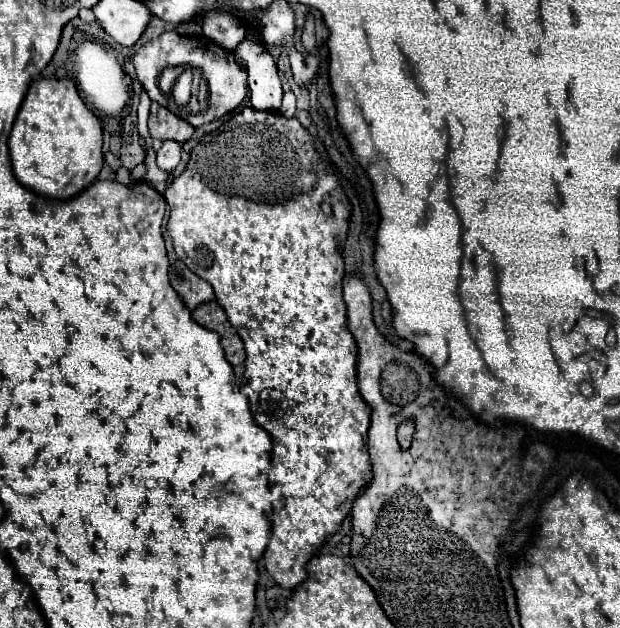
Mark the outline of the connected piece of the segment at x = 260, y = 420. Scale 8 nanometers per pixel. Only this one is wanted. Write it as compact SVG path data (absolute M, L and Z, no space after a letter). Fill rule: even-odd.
M245 107L245 109L243 109L241 113L237 113L231 121L227 121L227 123L225 123L223 127L219 127L217 131L205 135L205 137L201 139L201 143L197 143L197 145L193 147L187 169L181 173L181 177L177 177L177 179L171 183L171 185L167 187L167 191L165 191L165 201L167 201L167 205L171 207L169 221L167 221L167 233L169 233L171 241L173 241L175 253L179 255L179 259L181 259L191 271L195 271L195 275L199 275L201 279L207 279L207 281L211 283L211 287L213 287L213 291L215 291L217 303L225 309L225 313L227 313L231 325L237 329L237 333L241 335L241 339L243 339L243 343L245 343L247 359L245 359L245 373L243 373L241 393L249 399L249 407L251 407L251 413L253 413L257 425L261 425L261 427L271 435L271 447L269 447L269 453L271 453L271 465L269 465L269 467L271 467L271 475L269 475L269 483L271 483L271 495L273 495L273 515L271 515L273 531L271 531L269 547L267 547L267 551L265 551L265 567L267 567L267 571L273 575L273 579L275 579L281 587L285 587L285 589L295 589L299 583L303 583L303 579L307 579L307 561L317 553L317 549L325 543L325 539L337 531L337 527L343 523L343 505L353 503L353 499L361 493L361 489L371 481L371 475L373 475L373 471L371 471L371 461L369 461L369 451L367 451L367 429L369 429L371 407L365 403L365 399L361 397L361 393L359 393L359 389L357 389L357 343L355 343L355 339L353 339L353 333L351 333L349 327L347 327L347 311L345 311L345 303L343 303L343 293L339 291L339 281L343 281L343 275L345 275L345 263L343 263L343 255L341 255L337 237L347 235L349 207L347 207L345 203L341 203L341 201L333 201L333 211L331 211L331 213L325 213L325 211L321 209L321 191L319 191L321 187L319 187L319 185L317 185L317 189L313 189L313 191L309 191L309 193L299 193L299 191L297 191L297 189L299 189L299 175L301 175L303 169L305 169L305 171L315 171L315 173L317 173L319 161L317 161L317 165L315 165L315 163L311 165L311 157L319 157L319 155L317 155L317 151L315 151L315 147L313 147L313 141L311 141L309 131L307 131L297 119L285 119L285 117L281 117L277 111L257 111L257 109L253 109L253 107Z

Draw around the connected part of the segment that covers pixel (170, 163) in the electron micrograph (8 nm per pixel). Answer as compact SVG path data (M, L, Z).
M165 141L161 145L161 149L157 151L157 165L159 165L159 169L173 171L177 167L179 159L181 159L181 145L175 143L175 141Z

